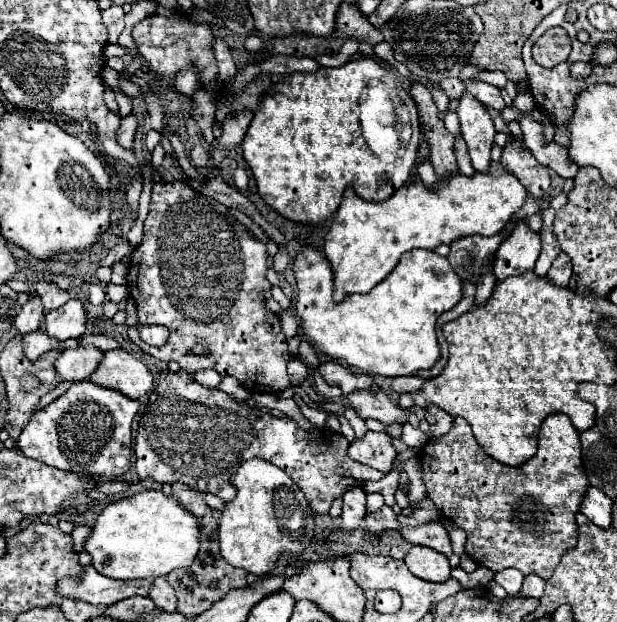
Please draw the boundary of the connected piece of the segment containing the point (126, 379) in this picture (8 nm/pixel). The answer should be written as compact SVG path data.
M123 348L103 352L103 358L89 376L89 382L117 390L131 400L139 400L153 390L153 376L147 366Z

